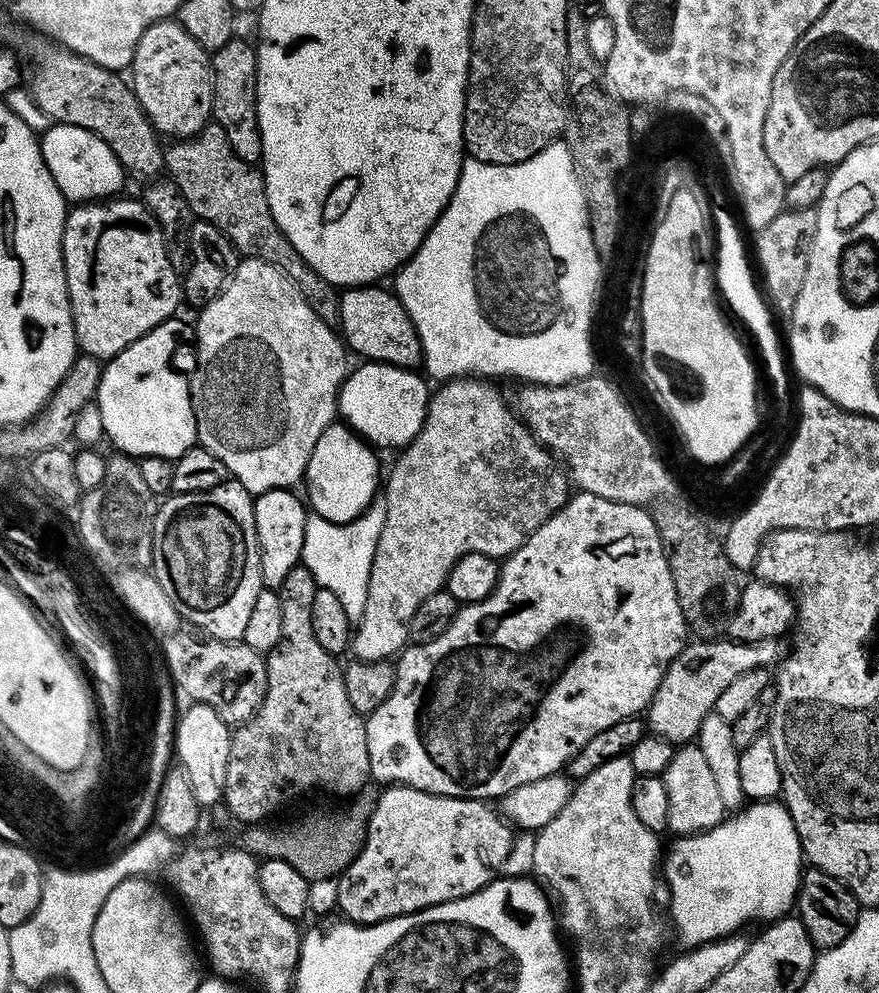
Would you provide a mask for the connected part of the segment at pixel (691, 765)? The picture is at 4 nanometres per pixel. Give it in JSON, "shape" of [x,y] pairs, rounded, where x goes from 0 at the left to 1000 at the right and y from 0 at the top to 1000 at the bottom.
{"shape":[[[784,747],[770,752],[765,759],[762,771],[753,778],[758,800],[762,803],[762,820],[760,821],[761,839],[769,842],[787,842],[792,838],[808,836],[813,830],[825,825],[826,815],[821,808],[812,775],[803,768],[803,762],[791,748]]]}

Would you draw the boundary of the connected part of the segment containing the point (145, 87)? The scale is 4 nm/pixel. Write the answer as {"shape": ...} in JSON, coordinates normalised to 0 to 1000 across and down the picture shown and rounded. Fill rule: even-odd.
{"shape":[[[199,19],[179,20],[165,30],[155,47],[149,73],[150,93],[179,134],[196,137],[191,139],[217,139],[241,121],[238,53]]]}

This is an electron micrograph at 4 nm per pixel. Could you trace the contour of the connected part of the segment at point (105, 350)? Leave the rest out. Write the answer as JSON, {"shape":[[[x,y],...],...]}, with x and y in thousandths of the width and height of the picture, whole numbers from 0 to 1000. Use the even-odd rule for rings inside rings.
{"shape":[[[123,199],[117,203],[96,203],[76,215],[73,220],[73,235],[71,236],[71,256],[73,257],[73,275],[77,285],[77,303],[82,309],[82,323],[86,329],[86,345],[90,353],[98,359],[110,361],[126,361],[133,359],[143,348],[148,348],[157,340],[162,340],[171,332],[175,332],[187,322],[197,321],[201,317],[200,309],[207,306],[207,278],[196,267],[191,259],[191,246],[182,225],[175,220],[173,212],[164,205],[163,200],[137,201]]]}

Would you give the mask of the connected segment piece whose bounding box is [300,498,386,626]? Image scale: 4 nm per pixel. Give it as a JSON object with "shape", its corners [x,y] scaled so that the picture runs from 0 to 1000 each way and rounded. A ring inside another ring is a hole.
{"shape":[[[432,502],[424,503],[419,513],[396,528],[381,528],[358,518],[352,519],[348,526],[348,542],[341,559],[344,570],[353,574],[363,591],[375,594],[389,606],[389,614],[394,614],[394,622],[403,630],[408,629],[416,614],[421,576],[438,526],[439,510]]]}

